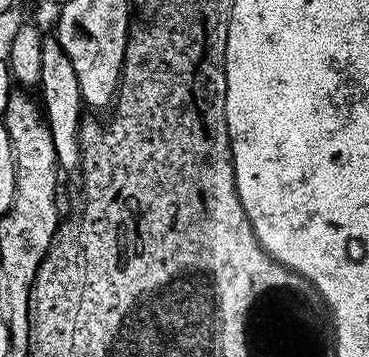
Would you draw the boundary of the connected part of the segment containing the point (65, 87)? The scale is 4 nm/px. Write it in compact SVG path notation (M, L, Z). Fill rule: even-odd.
M43 36L40 55L40 105L44 110L46 126L52 135L52 143L56 147L58 168L63 174L77 174L82 168L82 145L78 142L78 135L84 124L84 102L80 95L80 83L76 79L76 67L72 67L72 59L68 59L64 47L60 47L57 36Z

